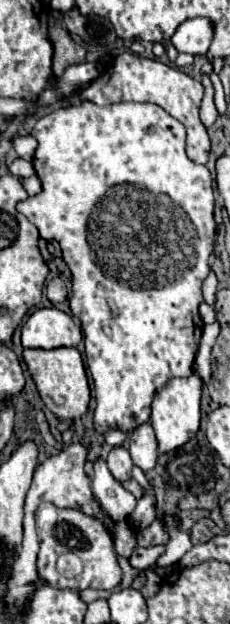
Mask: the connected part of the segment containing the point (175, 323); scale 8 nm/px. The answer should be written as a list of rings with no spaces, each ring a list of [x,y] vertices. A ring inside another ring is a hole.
[[[80,102],[80,104],[68,104],[52,110],[50,114],[42,116],[36,126],[32,128],[32,136],[38,140],[38,148],[34,154],[34,168],[42,182],[42,192],[38,196],[32,196],[24,202],[20,202],[16,208],[40,230],[42,238],[52,238],[60,244],[62,256],[72,272],[72,291],[69,297],[69,306],[72,314],[80,320],[84,342],[86,342],[86,364],[94,380],[94,392],[96,392],[96,412],[94,412],[94,426],[100,434],[108,430],[122,430],[124,434],[130,434],[136,426],[146,424],[150,418],[150,404],[158,388],[162,388],[168,380],[176,376],[190,376],[198,342],[202,336],[202,320],[198,314],[198,304],[202,298],[202,282],[210,274],[210,256],[214,252],[214,194],[212,194],[212,176],[206,166],[194,164],[186,152],[184,152],[184,126],[174,120],[168,112],[164,112],[156,104],[138,104],[138,102],[120,102],[110,106],[96,106],[94,102]],[[128,190],[136,190],[130,194]]]

